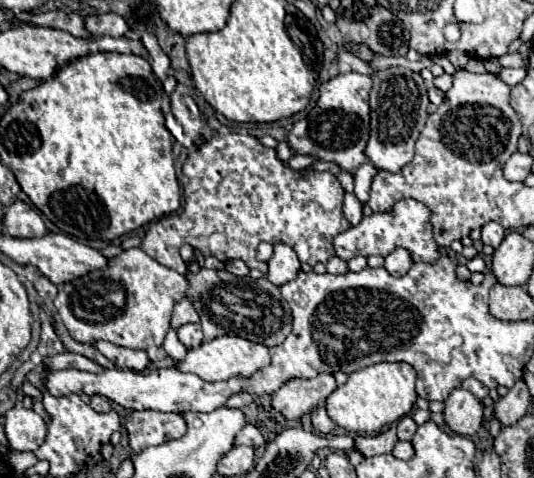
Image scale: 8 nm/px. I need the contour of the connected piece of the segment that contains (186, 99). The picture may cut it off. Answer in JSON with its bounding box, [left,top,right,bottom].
[165,85,202,147]

